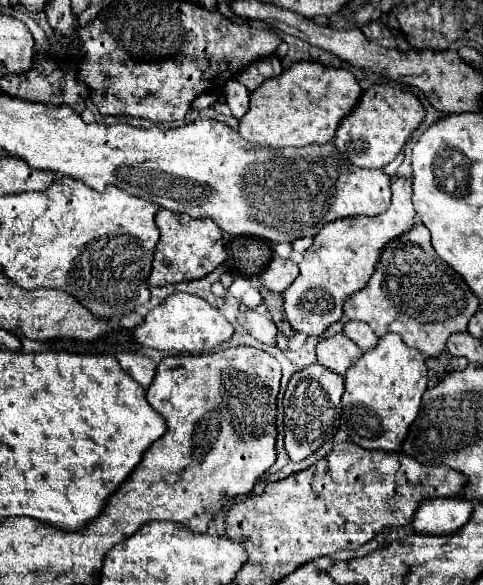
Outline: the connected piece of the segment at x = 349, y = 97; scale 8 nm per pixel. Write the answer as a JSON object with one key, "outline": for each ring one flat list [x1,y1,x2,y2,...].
{"outline":[[298,61,280,77,264,81,250,95,250,109,240,119,238,133,258,147,304,147,328,143,340,121,354,109,362,95,356,77,344,67,330,67,316,61]]}

